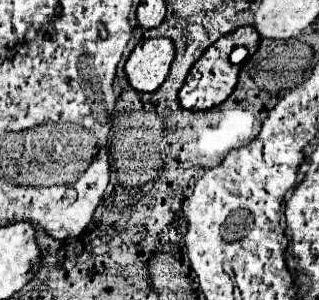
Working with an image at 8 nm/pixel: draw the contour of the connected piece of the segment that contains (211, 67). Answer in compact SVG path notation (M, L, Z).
M253 26L237 28L237 30L233 30L233 32L225 34L225 36L221 36L211 48L205 50L205 54L193 64L193 70L189 72L185 84L183 84L183 88L181 88L181 92L179 92L179 102L181 102L183 108L187 108L187 110L207 110L207 108L213 108L213 106L221 104L221 102L233 92L233 88L235 88L235 84L237 84L237 78L239 78L239 72L241 72L241 66L233 66L233 64L229 62L229 54L231 54L231 50L233 50L235 46L239 46L239 44L247 46L247 42L243 42L243 40L251 38L251 36L249 36L251 30L253 30Z

